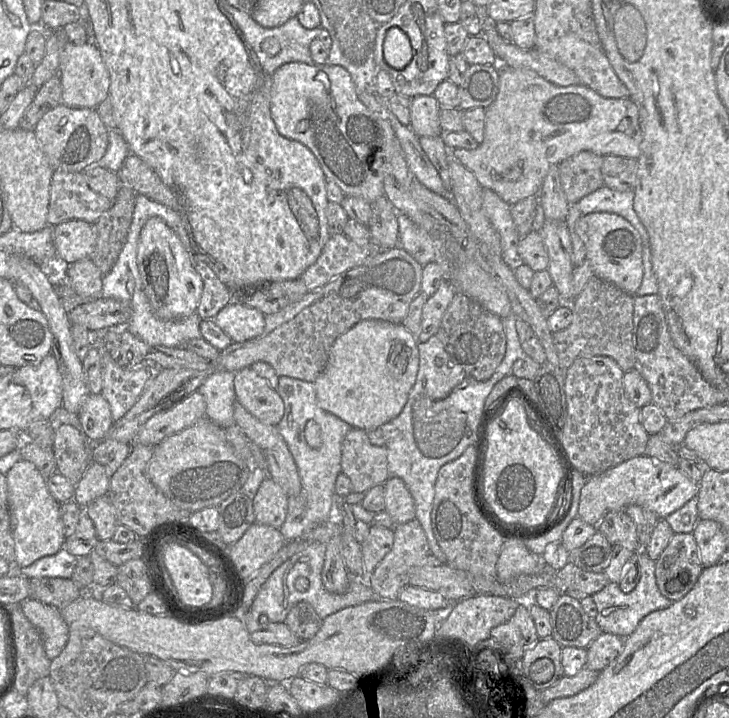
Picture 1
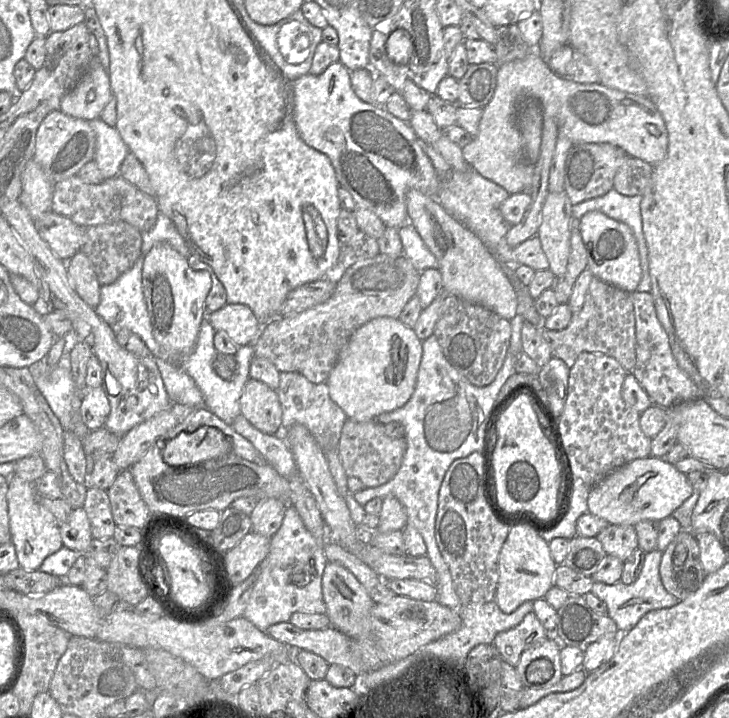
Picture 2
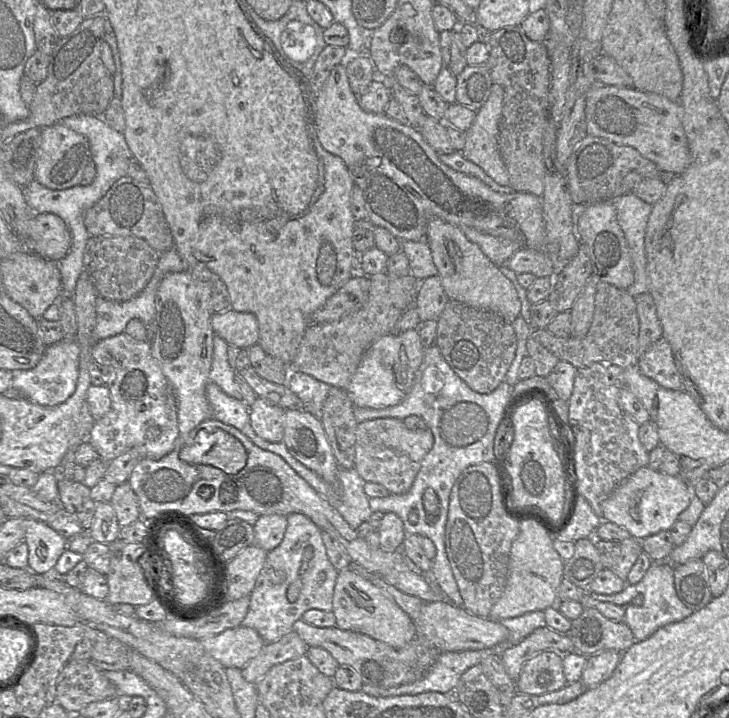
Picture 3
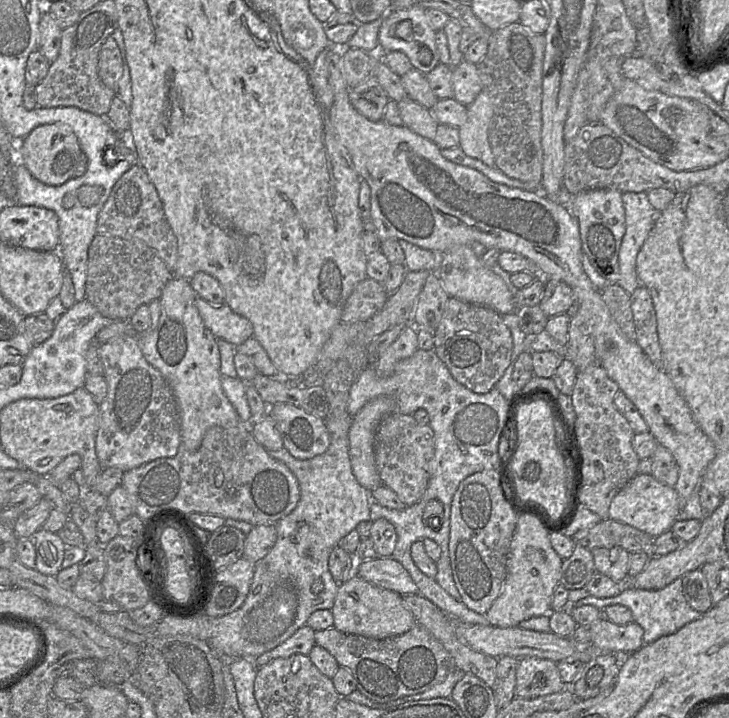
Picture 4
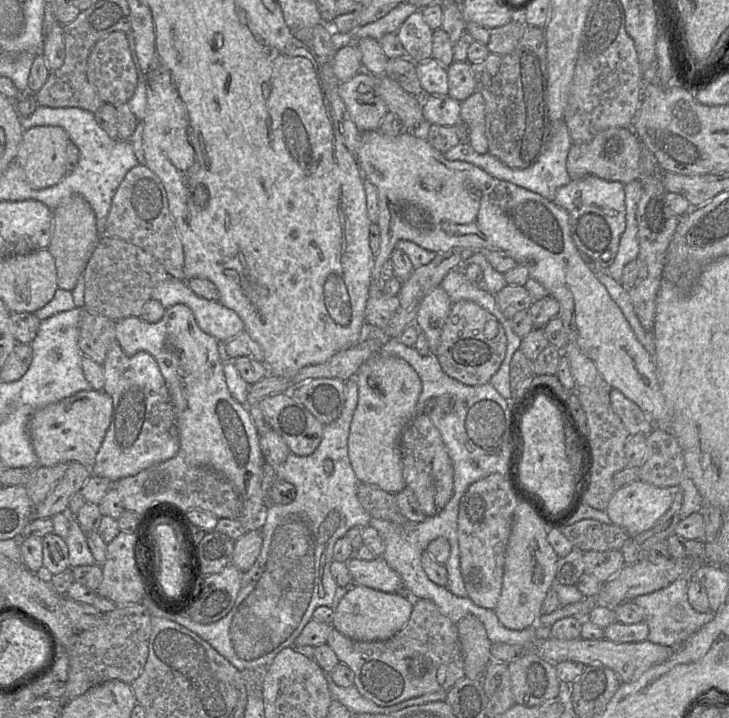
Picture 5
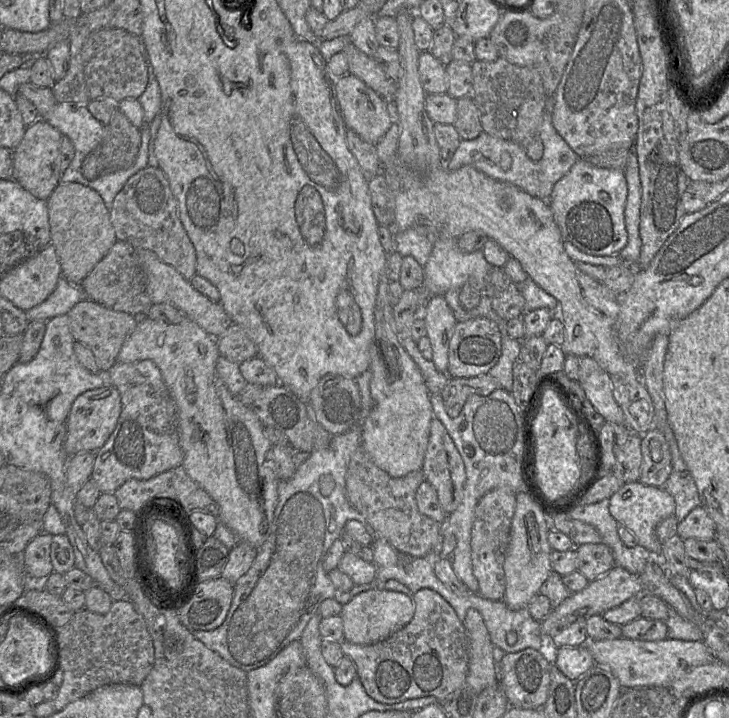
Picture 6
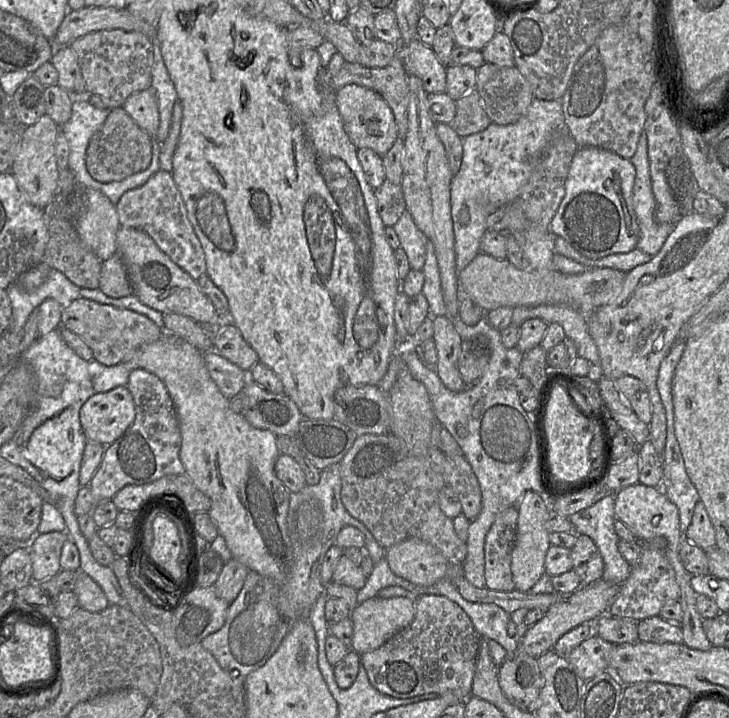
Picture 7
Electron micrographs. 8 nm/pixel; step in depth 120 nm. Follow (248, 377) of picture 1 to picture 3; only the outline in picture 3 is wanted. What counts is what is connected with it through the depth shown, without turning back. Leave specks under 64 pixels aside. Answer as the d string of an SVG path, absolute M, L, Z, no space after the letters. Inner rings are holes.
M258 397L249 407L250 426L262 439L269 442L281 442L284 430L284 410Z

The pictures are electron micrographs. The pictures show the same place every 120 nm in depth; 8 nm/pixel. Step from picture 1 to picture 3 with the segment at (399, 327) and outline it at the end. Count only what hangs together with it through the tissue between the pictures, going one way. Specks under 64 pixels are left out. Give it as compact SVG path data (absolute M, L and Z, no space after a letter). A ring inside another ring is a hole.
M417 329L406 330L398 335L387 334L375 340L366 349L345 388L354 406L383 408L399 404L411 390L423 360L424 349Z

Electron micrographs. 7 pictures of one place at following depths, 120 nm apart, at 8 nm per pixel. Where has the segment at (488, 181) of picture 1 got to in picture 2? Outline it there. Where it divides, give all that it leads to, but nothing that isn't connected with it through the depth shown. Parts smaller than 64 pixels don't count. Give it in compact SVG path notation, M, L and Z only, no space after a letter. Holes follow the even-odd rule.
M533 51L523 59L506 62L498 66L496 88L489 103L483 107L478 134L462 148L462 156L468 165L484 178L504 188L510 195L529 191L534 175L535 163L530 163L524 152L524 142L517 126L518 106L527 99L537 100L543 112L543 118L554 118L558 132L573 144L608 143L619 147L630 157L639 158L651 165L660 163L667 155L668 133L661 113L645 95L637 95L612 89L601 83L577 83L551 72L542 57Z

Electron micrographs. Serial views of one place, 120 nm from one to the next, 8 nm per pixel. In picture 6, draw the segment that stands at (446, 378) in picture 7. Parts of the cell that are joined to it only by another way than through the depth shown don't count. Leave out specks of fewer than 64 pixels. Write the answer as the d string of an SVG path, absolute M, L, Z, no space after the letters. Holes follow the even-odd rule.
M444 296L428 299L420 316L423 318L427 337L431 342L433 363L442 373L448 373L448 348L458 322Z

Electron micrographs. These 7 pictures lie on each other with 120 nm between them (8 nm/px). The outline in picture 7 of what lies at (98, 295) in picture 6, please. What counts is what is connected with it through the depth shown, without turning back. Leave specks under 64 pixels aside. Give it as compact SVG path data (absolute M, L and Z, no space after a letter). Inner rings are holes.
M118 253L102 262L99 289L111 298L122 298L133 294L126 267Z

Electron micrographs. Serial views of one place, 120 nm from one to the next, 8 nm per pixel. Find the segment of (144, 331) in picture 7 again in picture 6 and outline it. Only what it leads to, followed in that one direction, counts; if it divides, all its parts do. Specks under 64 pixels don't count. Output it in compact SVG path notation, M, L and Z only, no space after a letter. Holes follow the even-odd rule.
M88 298L77 303L66 315L74 340L91 350L101 372L108 372L117 362L123 343L138 323L138 318L124 312L111 310Z

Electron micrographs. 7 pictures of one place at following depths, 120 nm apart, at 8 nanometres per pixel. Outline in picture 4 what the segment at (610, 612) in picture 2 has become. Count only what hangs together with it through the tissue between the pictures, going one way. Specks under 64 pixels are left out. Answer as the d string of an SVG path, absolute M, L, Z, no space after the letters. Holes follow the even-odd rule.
M677 578L666 587L659 590L637 589L631 586L622 586L621 592L613 597L597 598L589 595L574 604L569 604L568 610L571 608L583 605L592 605L600 610L603 610L609 605L620 604L628 607L633 616L633 622L636 622L643 628L643 643L650 644L662 636L670 635L678 631L684 625L700 619L704 613L693 609L686 601L683 595L682 579Z

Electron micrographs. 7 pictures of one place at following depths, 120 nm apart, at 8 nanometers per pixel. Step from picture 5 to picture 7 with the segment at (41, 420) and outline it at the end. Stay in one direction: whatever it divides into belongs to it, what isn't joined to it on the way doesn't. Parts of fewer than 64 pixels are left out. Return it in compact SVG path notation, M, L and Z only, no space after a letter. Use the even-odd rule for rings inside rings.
M126 386L94 394L81 407L79 419L87 441L108 446L134 422L133 396Z

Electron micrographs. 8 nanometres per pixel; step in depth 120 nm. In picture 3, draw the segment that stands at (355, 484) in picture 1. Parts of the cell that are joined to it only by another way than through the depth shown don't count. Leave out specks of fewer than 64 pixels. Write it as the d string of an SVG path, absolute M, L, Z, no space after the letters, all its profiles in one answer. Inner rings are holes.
M392 417L374 418L358 423L355 435L353 468L365 482L381 484L391 494L404 494L410 490L423 459L434 443L429 429L412 431L402 420Z

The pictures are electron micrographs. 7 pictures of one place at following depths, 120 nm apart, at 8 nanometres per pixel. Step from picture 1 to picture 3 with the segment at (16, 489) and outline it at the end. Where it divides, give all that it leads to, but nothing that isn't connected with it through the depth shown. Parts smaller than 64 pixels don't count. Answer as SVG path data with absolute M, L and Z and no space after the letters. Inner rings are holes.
M25 518L25 529L23 542L29 548L27 568L38 575L50 572L67 548L67 539L48 524L32 518Z

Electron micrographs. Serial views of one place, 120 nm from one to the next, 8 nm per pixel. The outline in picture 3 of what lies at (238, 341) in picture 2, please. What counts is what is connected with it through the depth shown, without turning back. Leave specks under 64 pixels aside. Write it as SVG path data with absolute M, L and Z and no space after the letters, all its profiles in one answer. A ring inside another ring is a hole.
M231 307L221 313L211 312L210 324L214 333L228 345L248 348L258 343L258 323L250 312L237 312Z

